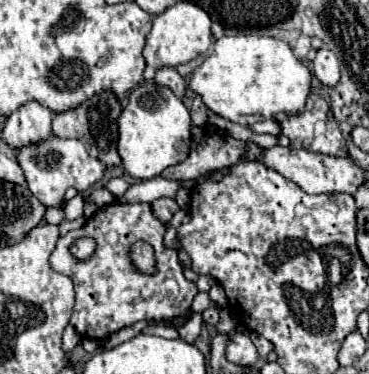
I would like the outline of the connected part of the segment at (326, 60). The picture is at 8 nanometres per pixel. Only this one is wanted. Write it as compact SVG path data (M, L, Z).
M319 49L313 59L313 75L327 87L335 87L339 83L339 59L329 49Z

